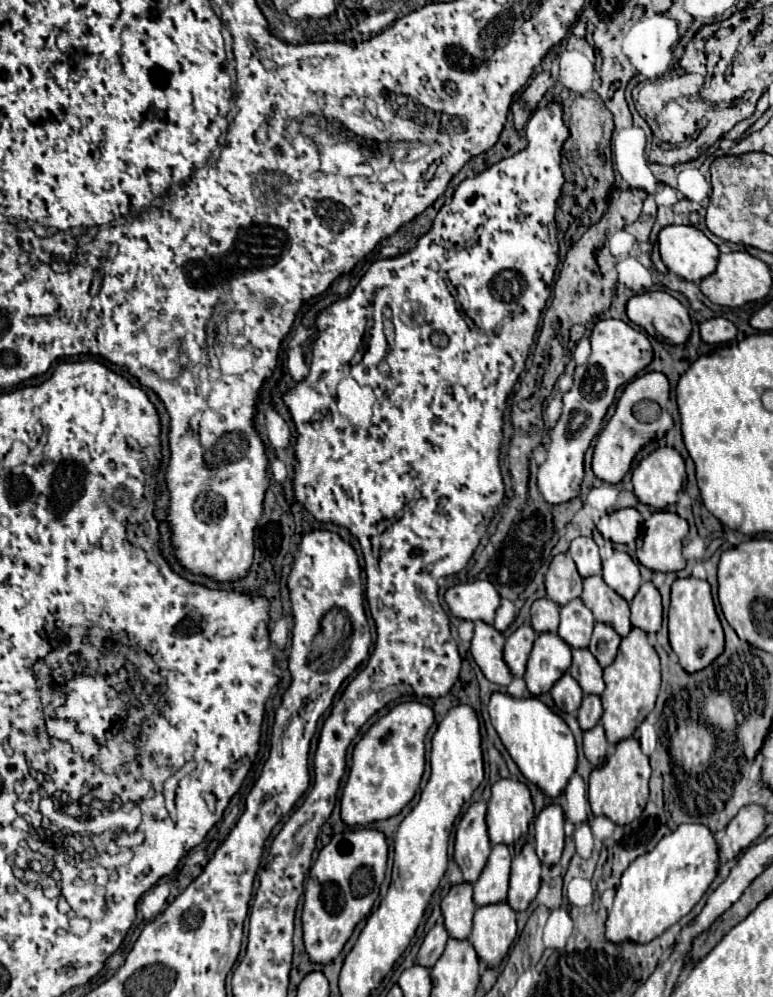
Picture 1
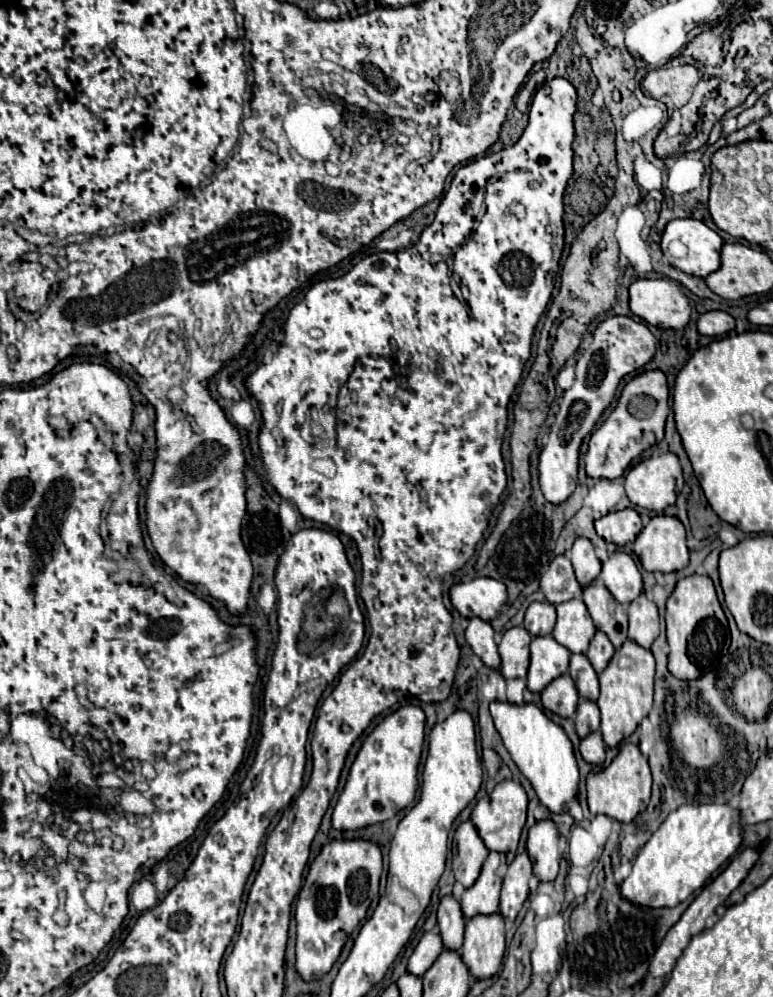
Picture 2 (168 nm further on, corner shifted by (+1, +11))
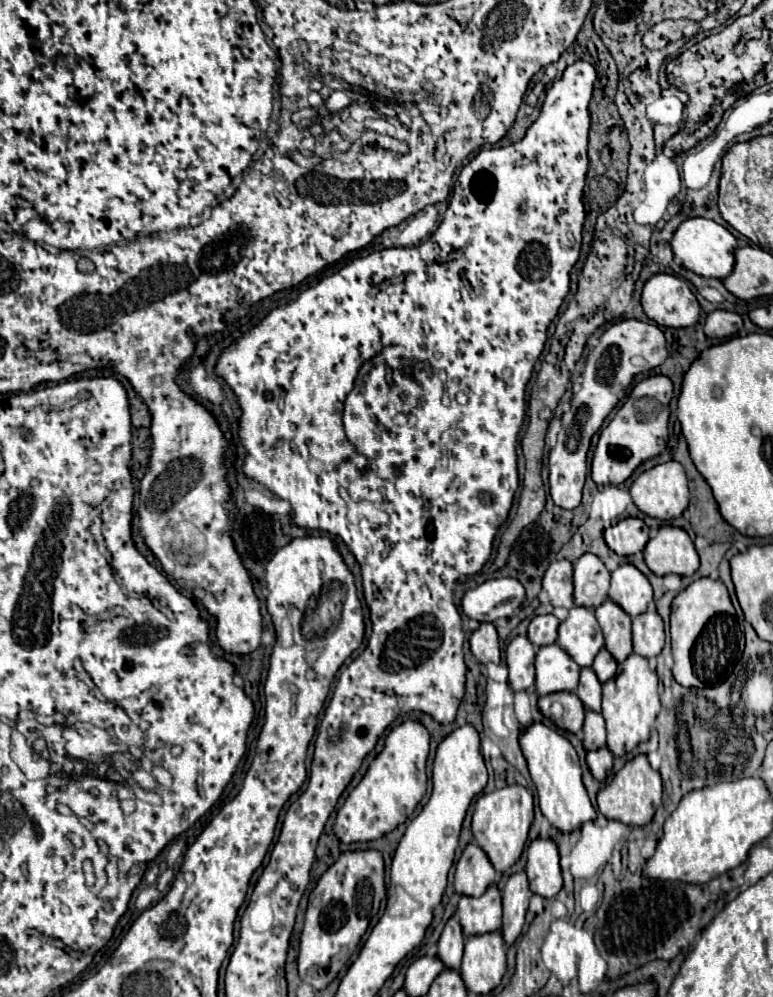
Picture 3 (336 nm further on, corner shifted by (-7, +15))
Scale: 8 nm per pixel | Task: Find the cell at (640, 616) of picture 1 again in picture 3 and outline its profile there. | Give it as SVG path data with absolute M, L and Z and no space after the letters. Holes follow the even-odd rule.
M650 605L648 611L632 619L632 641L634 641L634 653L646 659L654 659L662 651L664 621L654 609L654 605Z

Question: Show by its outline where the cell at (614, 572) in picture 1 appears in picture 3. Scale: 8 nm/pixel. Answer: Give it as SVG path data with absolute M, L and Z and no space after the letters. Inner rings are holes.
M632 563L620 565L612 571L608 597L618 603L630 617L644 613L648 601L652 599L652 585L642 571L638 571Z

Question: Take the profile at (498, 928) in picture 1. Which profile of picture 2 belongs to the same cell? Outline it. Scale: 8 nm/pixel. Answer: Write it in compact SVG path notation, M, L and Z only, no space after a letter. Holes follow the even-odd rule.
M500 913L466 921L460 957L470 975L478 981L490 979L498 973L504 957L504 919Z

